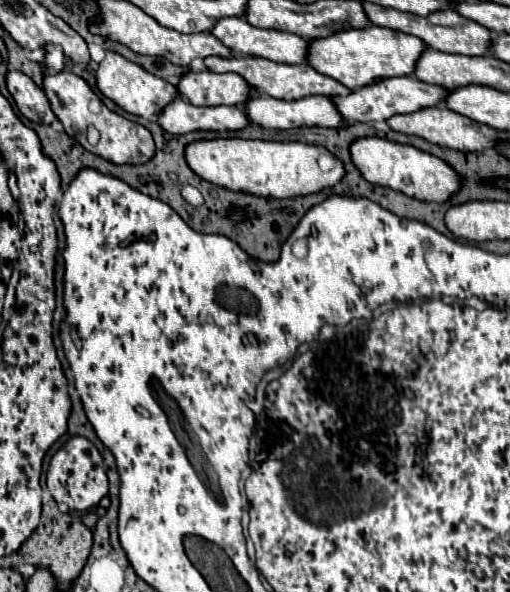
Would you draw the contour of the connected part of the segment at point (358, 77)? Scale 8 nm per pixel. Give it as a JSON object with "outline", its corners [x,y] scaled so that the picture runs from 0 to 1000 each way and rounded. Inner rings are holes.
{"outline":[[[727,41],[712,51],[676,51],[645,64],[610,68],[606,108],[618,118],[629,118],[629,125],[645,125],[645,132],[669,139],[673,145],[708,152],[712,145],[727,145],[759,132],[810,128],[814,108],[833,84],[837,74],[818,61]]]}

